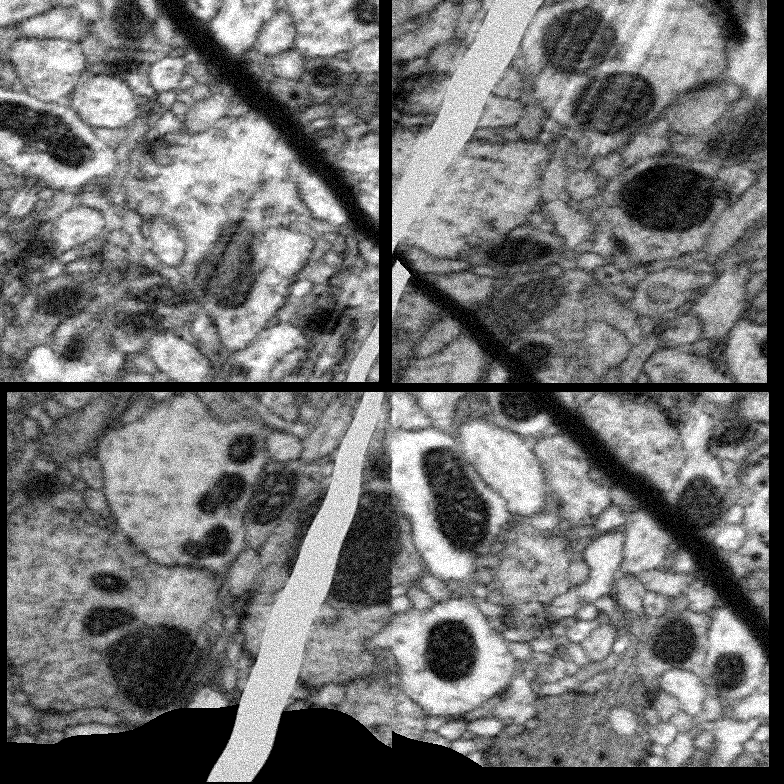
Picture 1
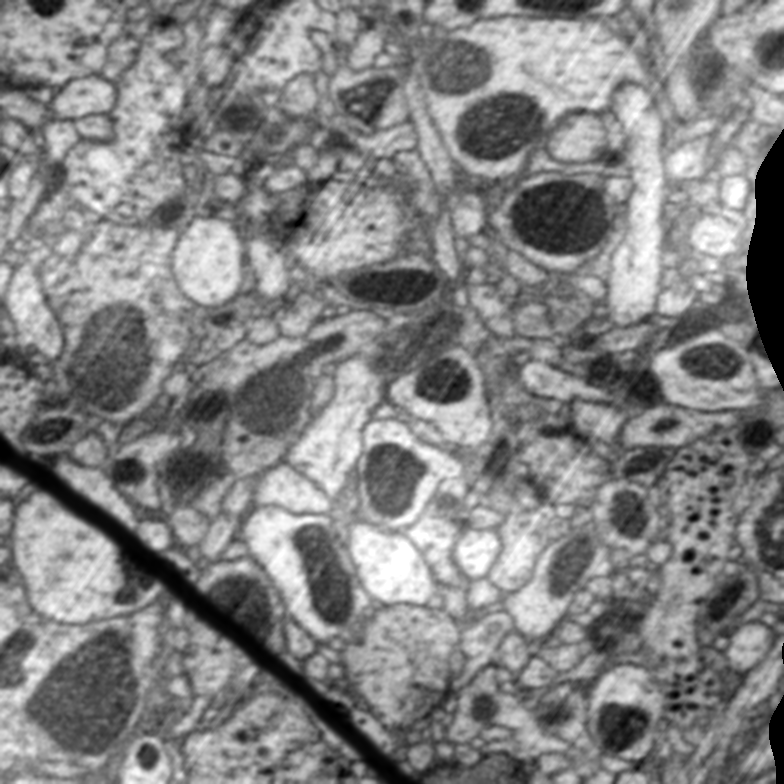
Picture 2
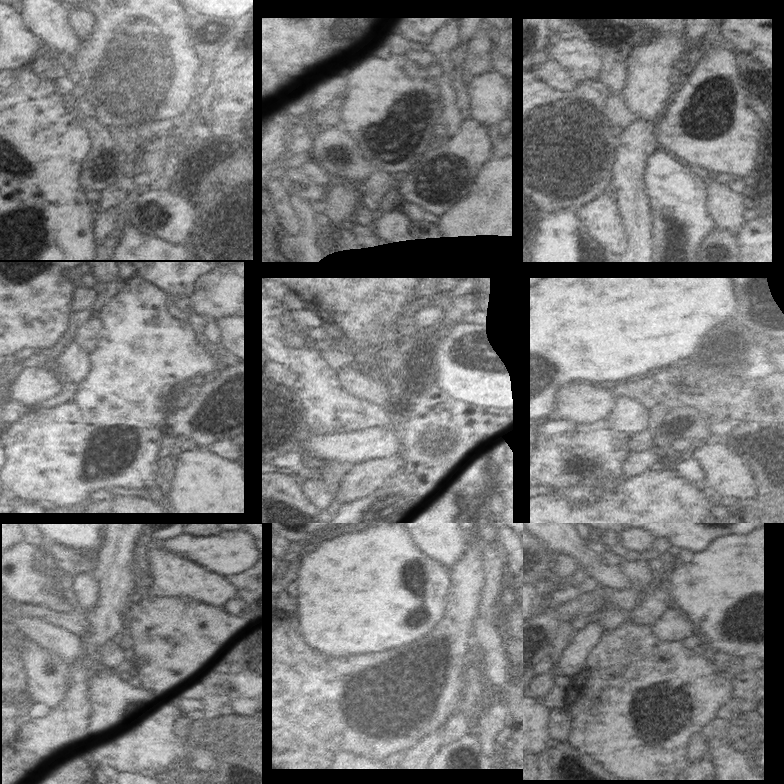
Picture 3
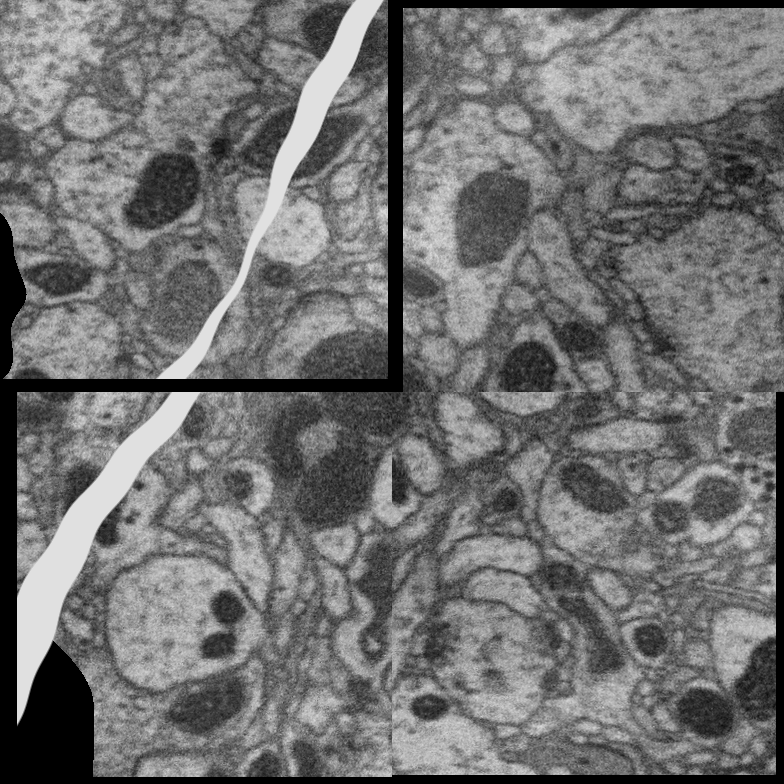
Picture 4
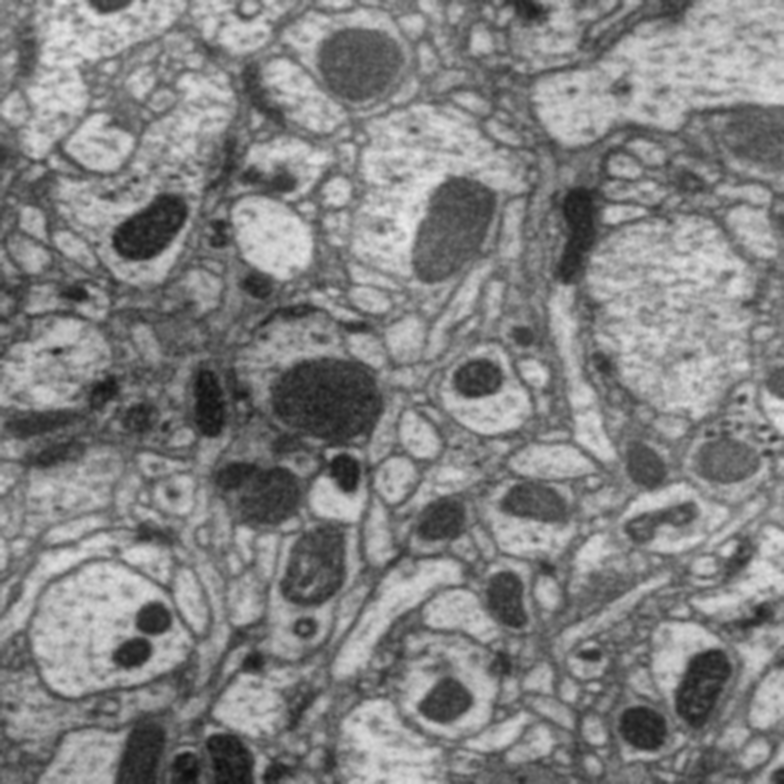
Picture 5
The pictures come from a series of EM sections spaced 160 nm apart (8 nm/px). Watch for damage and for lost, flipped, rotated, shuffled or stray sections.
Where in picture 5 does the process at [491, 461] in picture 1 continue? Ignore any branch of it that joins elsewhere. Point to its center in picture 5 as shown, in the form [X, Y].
[458, 609]

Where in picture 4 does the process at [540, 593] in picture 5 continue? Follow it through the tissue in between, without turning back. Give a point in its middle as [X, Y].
[609, 585]

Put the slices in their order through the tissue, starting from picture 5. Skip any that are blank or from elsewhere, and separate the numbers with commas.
5, 4, 3, 2, 1

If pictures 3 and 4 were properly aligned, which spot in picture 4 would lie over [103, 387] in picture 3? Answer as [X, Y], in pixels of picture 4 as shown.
[164, 114]

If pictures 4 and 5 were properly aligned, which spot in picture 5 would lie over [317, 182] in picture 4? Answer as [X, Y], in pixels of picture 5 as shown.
[303, 202]

